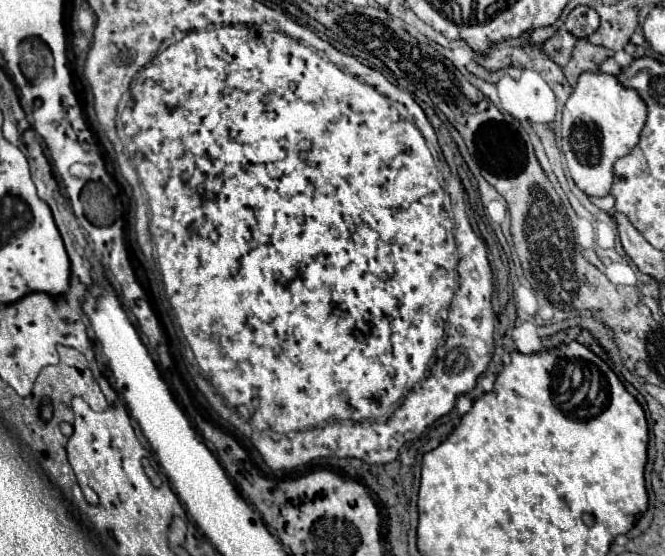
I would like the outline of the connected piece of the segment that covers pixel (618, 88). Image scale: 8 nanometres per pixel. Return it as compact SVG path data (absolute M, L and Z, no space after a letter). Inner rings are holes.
M582 73L562 113L562 153L574 183L586 193L604 197L612 185L612 165L638 143L648 109L632 87L624 87L616 75Z

